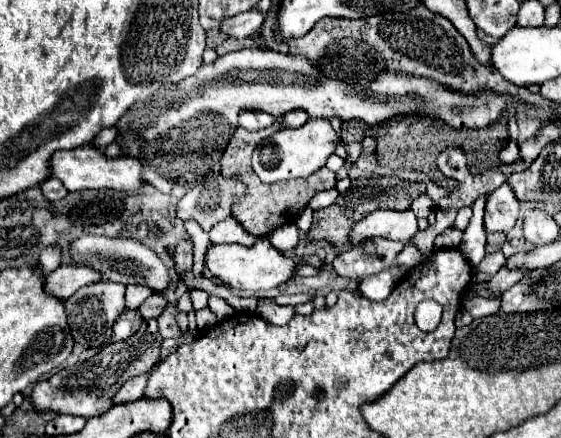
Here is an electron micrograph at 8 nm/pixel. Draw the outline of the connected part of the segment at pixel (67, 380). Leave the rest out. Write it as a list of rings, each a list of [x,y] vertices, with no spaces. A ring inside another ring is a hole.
[[[145,320],[139,332],[129,336],[125,342],[109,344],[93,358],[61,368],[49,380],[35,384],[31,394],[35,410],[55,410],[59,414],[83,418],[105,414],[111,406],[111,398],[117,394],[121,384],[127,382],[127,378],[133,378],[141,372],[151,372],[161,362],[161,342],[163,338],[157,330],[157,322]]]

